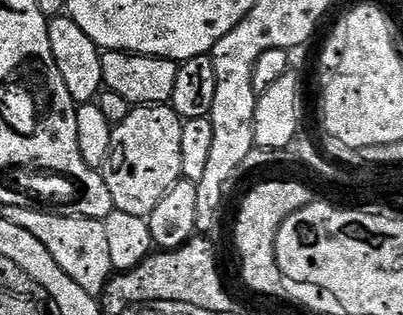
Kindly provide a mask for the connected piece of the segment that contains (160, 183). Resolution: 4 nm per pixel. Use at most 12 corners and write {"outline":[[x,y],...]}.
{"outline":[[136,106],[100,173],[116,210],[149,219],[182,178],[183,119]]}

